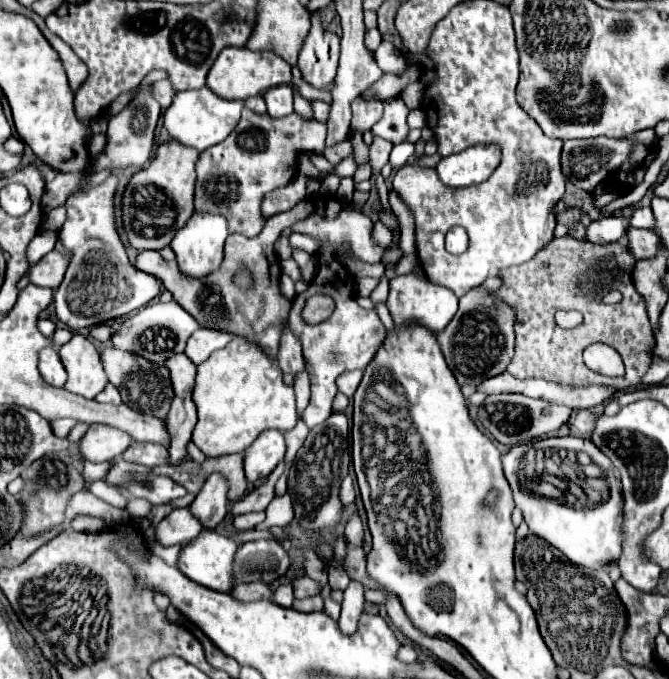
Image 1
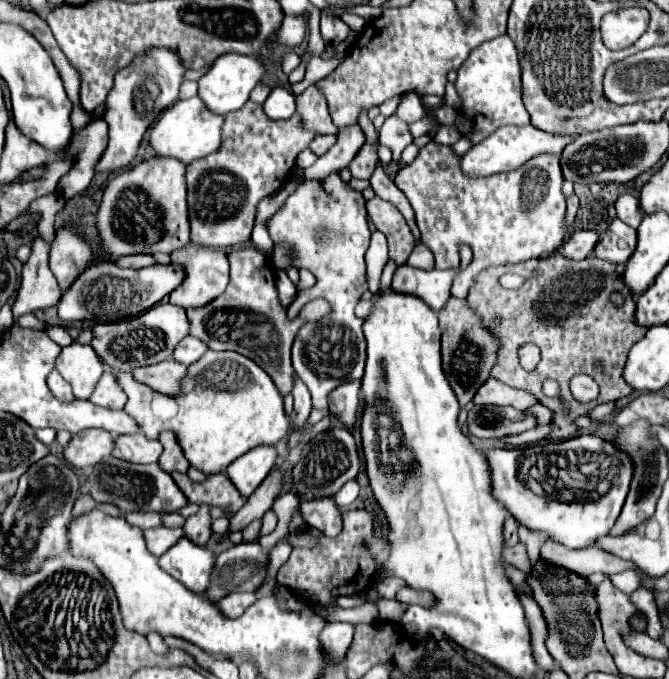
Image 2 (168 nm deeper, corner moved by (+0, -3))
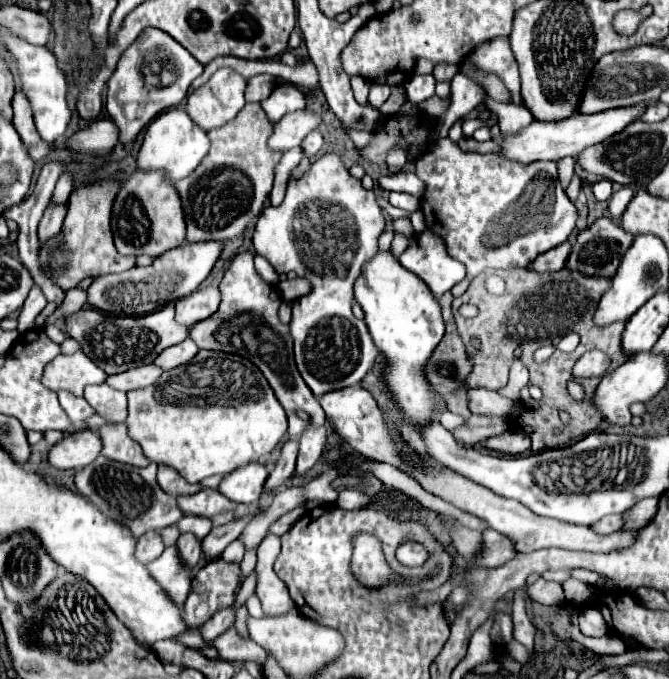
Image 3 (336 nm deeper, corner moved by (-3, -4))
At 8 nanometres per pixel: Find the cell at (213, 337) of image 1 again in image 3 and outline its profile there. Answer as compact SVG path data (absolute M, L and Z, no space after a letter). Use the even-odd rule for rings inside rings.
M187 337L179 345L173 345L173 347L165 349L165 353L161 353L153 363L157 367L161 367L163 371L167 371L167 369L173 369L173 367L189 363L195 357L197 351L199 351L199 347L195 345L195 341L191 337Z

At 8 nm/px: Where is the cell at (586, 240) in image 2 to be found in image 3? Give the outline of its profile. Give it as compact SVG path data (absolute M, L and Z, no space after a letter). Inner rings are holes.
M565 241L565 245L559 245L557 249L549 249L545 253L541 253L533 263L531 263L531 269L543 273L543 271L559 271L563 269L565 265L565 257L569 255L569 249L571 249L571 243Z

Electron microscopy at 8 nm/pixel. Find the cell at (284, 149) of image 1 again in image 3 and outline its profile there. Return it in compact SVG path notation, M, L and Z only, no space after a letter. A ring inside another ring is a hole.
M247 103L233 121L207 133L211 147L205 161L175 185L185 213L187 241L233 239L261 213L273 187L273 169L281 159L281 153L273 153L267 147L271 131L273 123L269 123L261 105Z

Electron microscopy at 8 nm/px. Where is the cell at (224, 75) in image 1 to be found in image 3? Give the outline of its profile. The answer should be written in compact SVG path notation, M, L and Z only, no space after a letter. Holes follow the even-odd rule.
M219 69L203 87L195 89L185 103L191 121L203 131L223 127L245 105L243 91L247 79L231 69Z

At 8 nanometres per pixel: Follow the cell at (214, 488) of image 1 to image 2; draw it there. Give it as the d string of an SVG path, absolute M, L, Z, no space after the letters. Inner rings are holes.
M202 504L196 514L186 518L184 522L186 536L190 540L196 540L196 544L206 544L212 536L212 518L210 518L210 506Z

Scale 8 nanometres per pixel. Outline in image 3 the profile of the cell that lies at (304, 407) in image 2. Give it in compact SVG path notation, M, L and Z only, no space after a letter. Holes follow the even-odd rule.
M309 425L305 435L299 439L301 447L299 447L297 467L295 467L293 475L303 475L305 471L309 471L319 461L319 457L323 453L325 439L327 439L325 427L313 427L313 425Z

